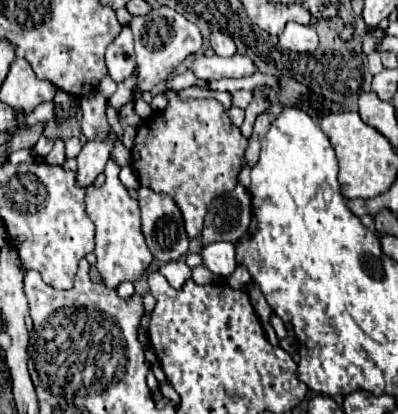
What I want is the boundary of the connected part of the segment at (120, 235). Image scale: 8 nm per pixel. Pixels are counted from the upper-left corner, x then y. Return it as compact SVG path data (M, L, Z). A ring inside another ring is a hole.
M109 159L105 167L105 185L87 189L87 215L95 223L95 255L97 255L97 269L103 277L103 285L109 289L117 289L121 281L135 281L143 277L147 265L151 263L153 255L145 245L145 237L141 233L139 223L139 205L135 199L129 197L127 189L119 181L119 167Z

